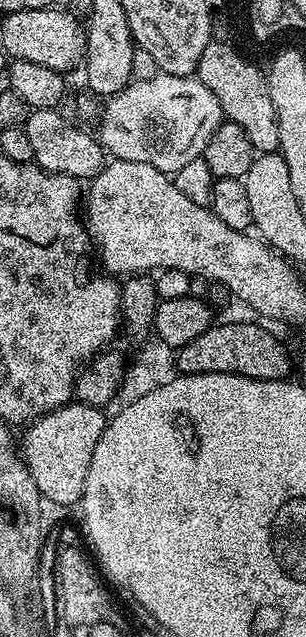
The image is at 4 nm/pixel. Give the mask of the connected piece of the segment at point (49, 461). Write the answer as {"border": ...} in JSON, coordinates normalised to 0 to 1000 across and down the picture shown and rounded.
{"border":[[[232,628],[216,636],[199,637],[193,644],[167,644],[160,650],[141,650],[134,656],[114,656],[108,662],[82,670],[85,683],[65,688],[65,711],[85,724],[92,741],[105,747],[105,754],[118,754],[118,766],[134,772],[141,783],[154,790],[176,788],[196,796],[229,797],[242,788],[252,790],[265,783],[275,772],[275,754],[288,747],[288,728],[301,728],[301,710],[314,710],[314,697],[327,697],[327,684],[346,677],[353,661],[350,651],[333,651],[337,645],[317,637],[284,637],[278,631]]]}

